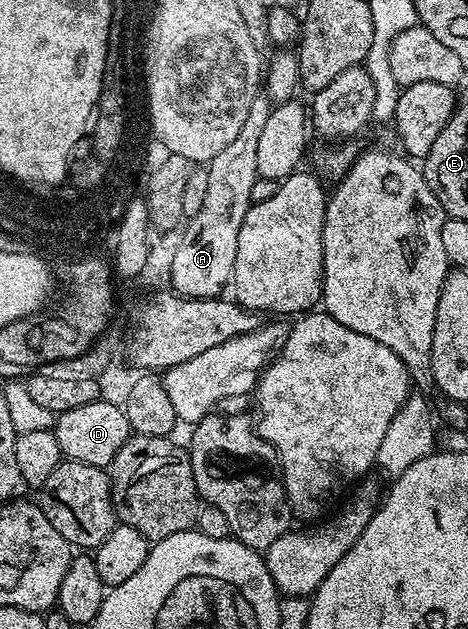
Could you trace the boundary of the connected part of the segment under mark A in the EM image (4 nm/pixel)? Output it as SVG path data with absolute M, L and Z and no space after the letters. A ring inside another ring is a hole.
M260 96L249 104L249 116L241 132L226 148L221 148L205 168L209 172L209 189L205 204L197 216L186 219L183 235L171 254L171 286L176 295L184 298L217 298L228 289L235 273L237 260L237 235L241 233L241 220L251 207L253 184L259 179L257 172L257 140L269 120L272 103Z

